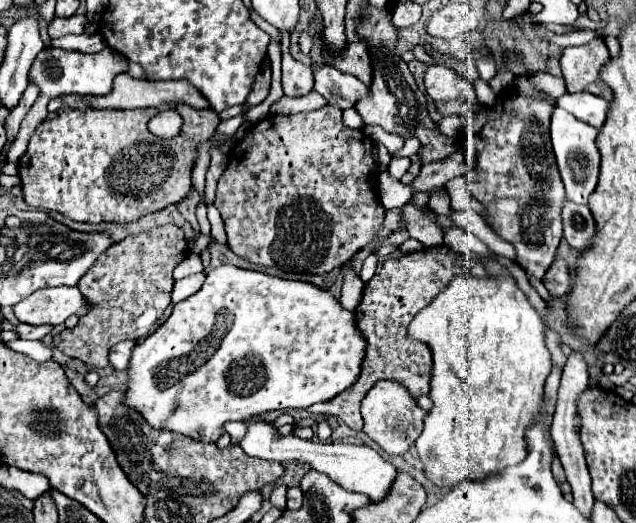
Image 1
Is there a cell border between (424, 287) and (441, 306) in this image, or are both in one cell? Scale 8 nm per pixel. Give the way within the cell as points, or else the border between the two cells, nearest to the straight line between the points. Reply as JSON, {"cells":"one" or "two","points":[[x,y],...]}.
{"cells":"two","points":[[408,329],[414,317],[424,307],[432,303],[441,292],[444,292],[444,289],[448,287],[453,278],[467,276]]}

